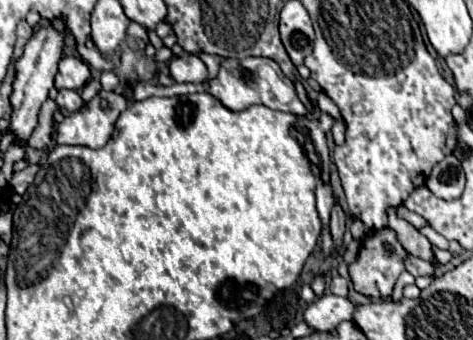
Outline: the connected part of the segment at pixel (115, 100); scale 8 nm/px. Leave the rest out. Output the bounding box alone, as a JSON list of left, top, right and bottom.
[55,89,127,149]

